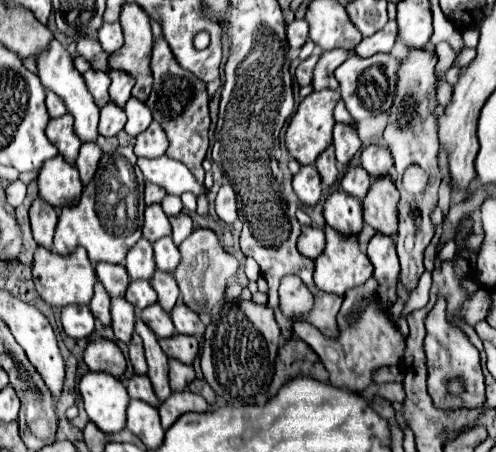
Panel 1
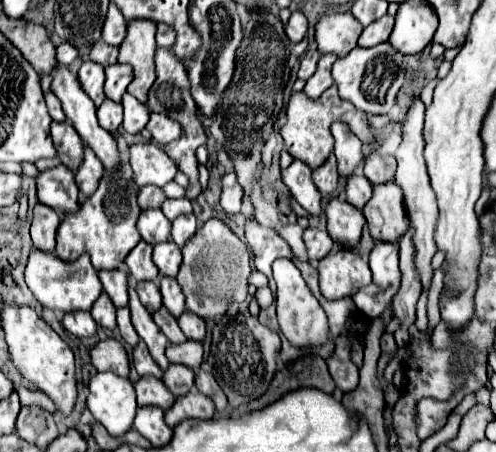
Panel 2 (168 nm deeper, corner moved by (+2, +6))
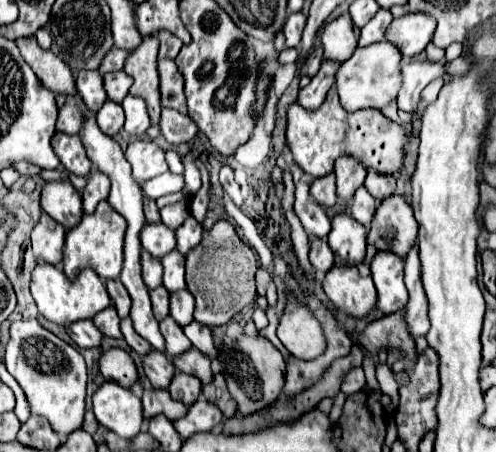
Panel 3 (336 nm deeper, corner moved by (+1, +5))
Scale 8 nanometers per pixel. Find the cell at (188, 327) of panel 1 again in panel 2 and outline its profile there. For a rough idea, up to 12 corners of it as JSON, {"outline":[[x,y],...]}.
{"outline":[[184,312],[178,318],[190,340],[202,342],[206,324],[202,318]]}

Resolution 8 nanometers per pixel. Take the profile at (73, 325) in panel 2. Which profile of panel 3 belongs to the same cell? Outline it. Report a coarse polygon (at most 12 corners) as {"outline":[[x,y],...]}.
{"outline":[[91,319],[71,323],[67,335],[83,349],[99,347],[103,337]]}

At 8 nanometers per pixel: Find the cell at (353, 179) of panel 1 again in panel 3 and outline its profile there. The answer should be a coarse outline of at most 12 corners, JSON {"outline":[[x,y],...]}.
{"outline":[[359,187],[351,199],[351,217],[369,229],[375,199]]}

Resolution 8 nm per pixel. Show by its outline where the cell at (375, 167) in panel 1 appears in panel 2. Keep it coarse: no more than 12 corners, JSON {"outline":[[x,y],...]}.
{"outline":[[372,152],[364,160],[370,184],[392,182],[394,156]]}

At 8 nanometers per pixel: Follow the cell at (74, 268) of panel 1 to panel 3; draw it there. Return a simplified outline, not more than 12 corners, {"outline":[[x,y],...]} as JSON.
{"outline":[[37,261],[31,295],[65,327],[111,305],[105,283],[83,269]]}

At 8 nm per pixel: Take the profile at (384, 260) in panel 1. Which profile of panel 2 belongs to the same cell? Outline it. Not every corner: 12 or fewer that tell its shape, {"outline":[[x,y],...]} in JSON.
{"outline":[[376,242],[372,282],[352,296],[378,318],[400,288],[398,244]]}

